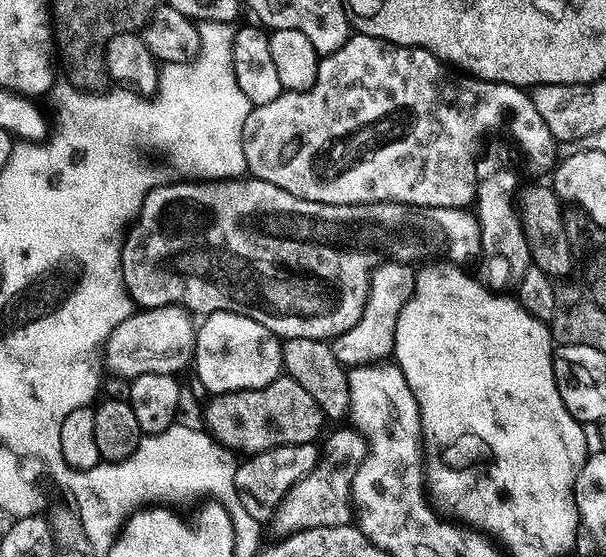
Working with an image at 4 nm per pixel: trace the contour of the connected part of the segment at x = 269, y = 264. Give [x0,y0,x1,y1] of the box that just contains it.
[120,178,482,341]

